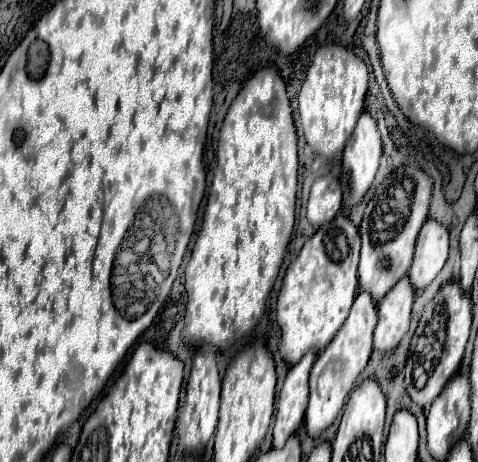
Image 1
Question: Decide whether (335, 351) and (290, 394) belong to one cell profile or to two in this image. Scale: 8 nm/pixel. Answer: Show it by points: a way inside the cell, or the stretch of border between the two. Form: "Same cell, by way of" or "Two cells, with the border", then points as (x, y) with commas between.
Two cells, with the border (303, 425), (304, 416), (308, 407), (308, 400), (310, 395), (310, 387), (308, 384), (310, 372), (313, 368), (313, 365), (315, 364), (318, 354)

